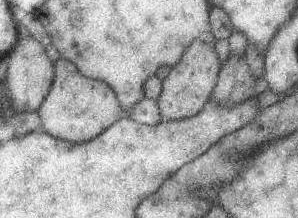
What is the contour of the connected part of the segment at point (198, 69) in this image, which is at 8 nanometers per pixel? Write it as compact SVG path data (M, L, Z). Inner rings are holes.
M194 40L181 60L171 66L169 75L163 79L163 90L157 99L163 119L179 120L200 113L211 99L220 70L220 59L214 47L200 40Z

